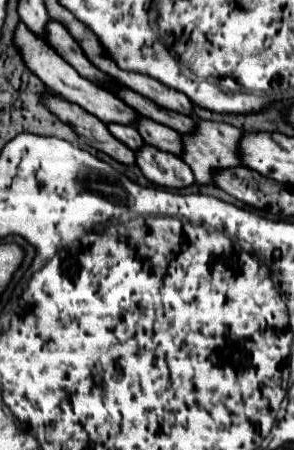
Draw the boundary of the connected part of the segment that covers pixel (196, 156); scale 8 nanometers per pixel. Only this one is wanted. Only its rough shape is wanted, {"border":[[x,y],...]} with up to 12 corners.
{"border":[[199,121],[183,137],[183,161],[197,185],[213,185],[217,169],[243,165],[243,133],[227,123]]}

